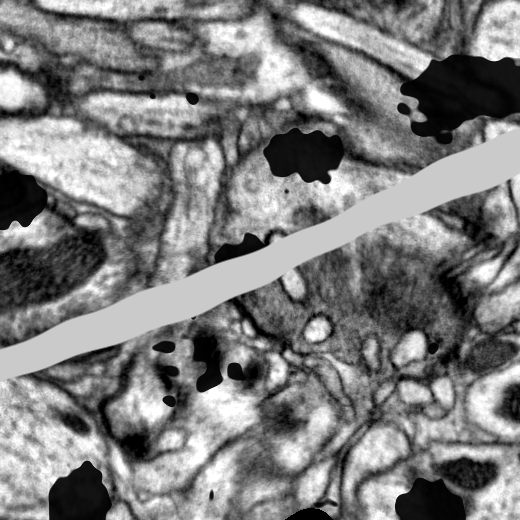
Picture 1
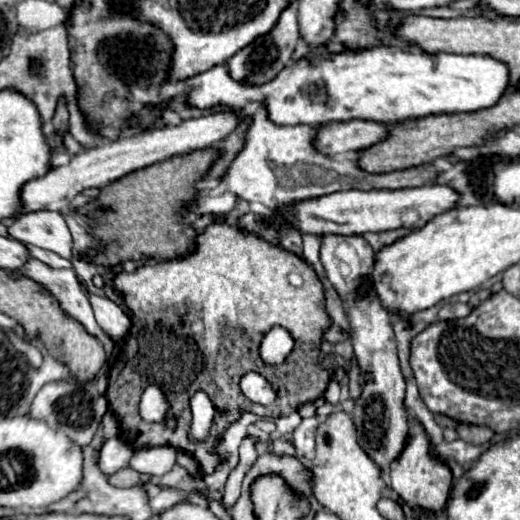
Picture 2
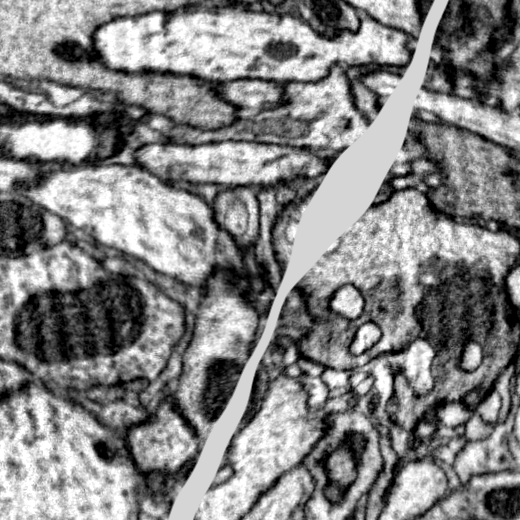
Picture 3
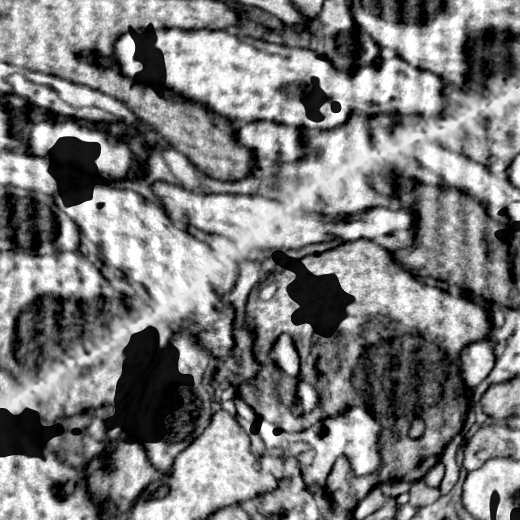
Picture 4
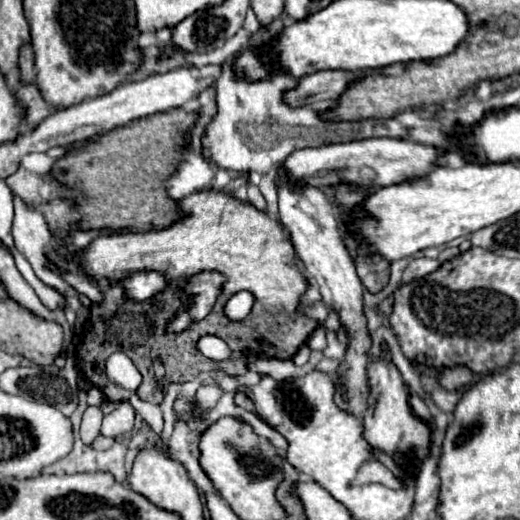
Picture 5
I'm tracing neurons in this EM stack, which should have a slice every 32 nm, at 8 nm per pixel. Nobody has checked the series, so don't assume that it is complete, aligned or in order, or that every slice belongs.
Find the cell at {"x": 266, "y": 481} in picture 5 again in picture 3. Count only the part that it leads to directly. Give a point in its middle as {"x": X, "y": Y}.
{"x": 341, "y": 465}

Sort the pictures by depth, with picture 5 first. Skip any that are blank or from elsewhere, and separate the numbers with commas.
5, 1, 2, 3, 4

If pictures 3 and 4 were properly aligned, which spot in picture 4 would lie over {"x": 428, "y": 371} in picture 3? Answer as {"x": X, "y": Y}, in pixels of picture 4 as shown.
{"x": 370, "y": 447}

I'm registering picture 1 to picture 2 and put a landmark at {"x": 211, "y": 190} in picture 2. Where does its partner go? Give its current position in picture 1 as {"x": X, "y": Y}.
{"x": 332, "y": 88}

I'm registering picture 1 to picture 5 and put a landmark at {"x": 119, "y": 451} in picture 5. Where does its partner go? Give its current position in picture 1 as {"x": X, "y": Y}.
{"x": 417, "y": 420}

